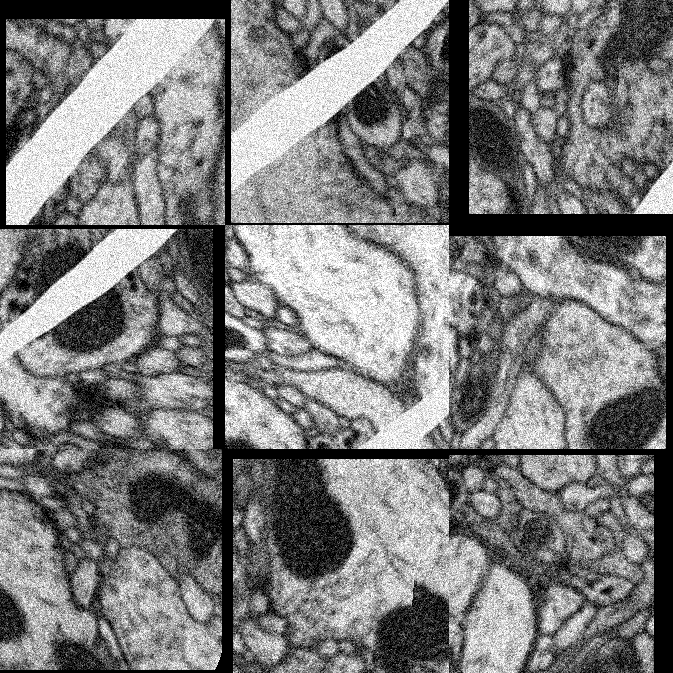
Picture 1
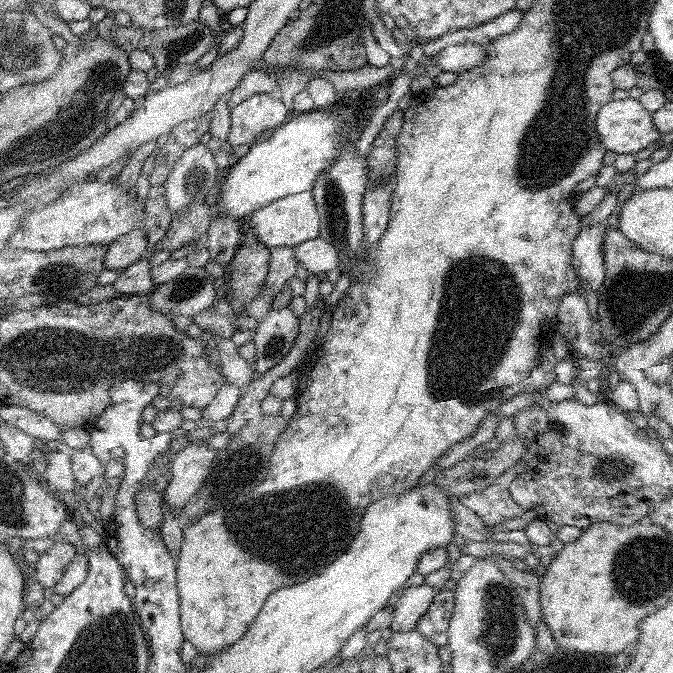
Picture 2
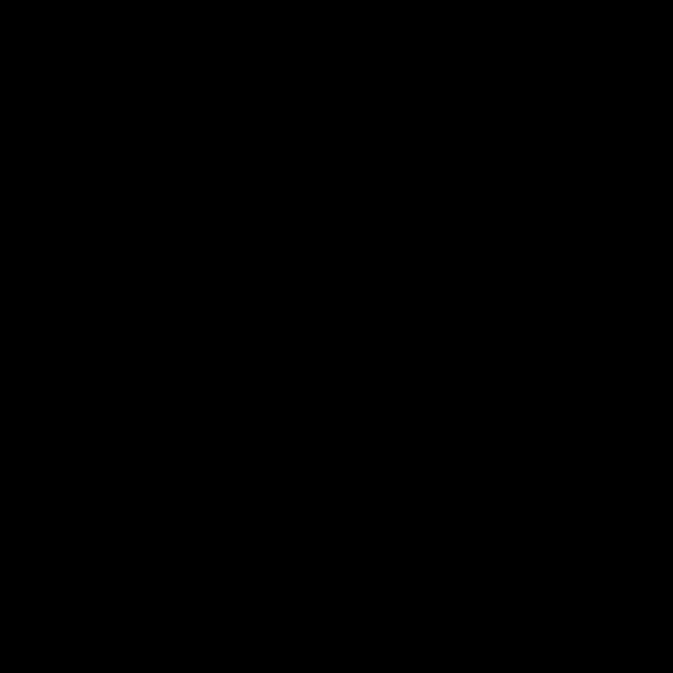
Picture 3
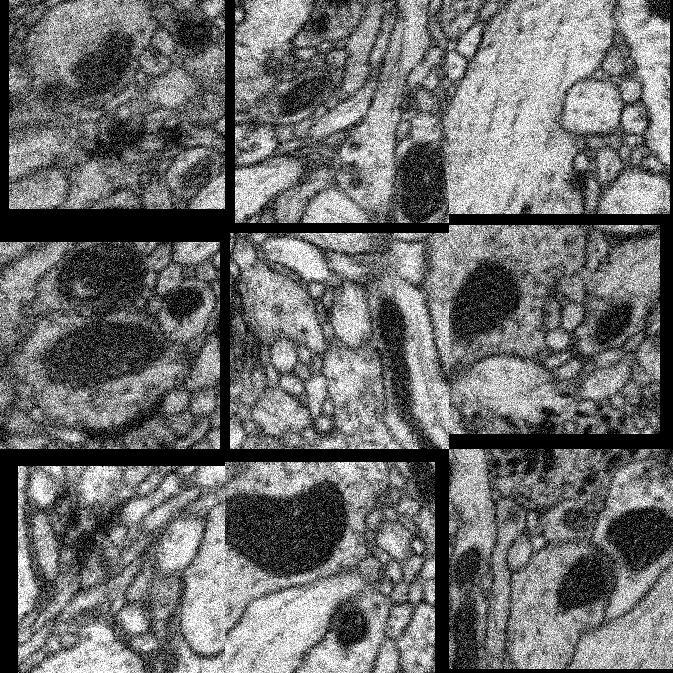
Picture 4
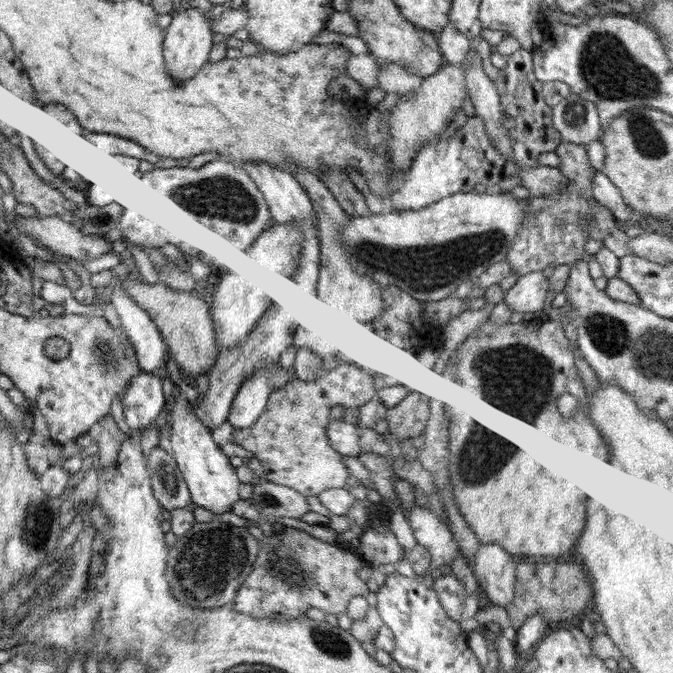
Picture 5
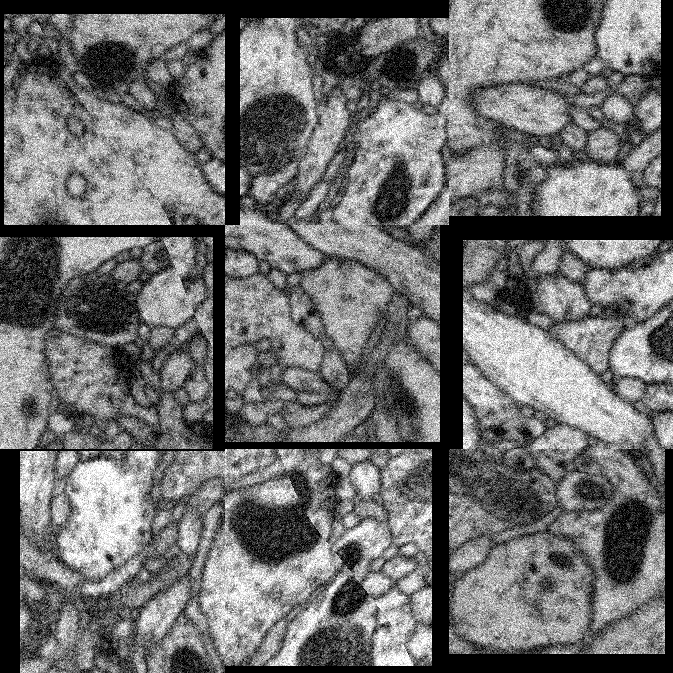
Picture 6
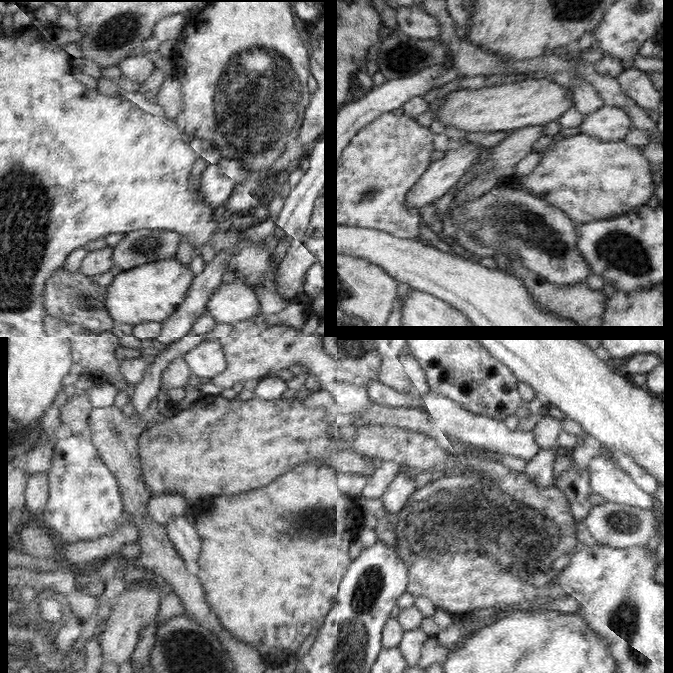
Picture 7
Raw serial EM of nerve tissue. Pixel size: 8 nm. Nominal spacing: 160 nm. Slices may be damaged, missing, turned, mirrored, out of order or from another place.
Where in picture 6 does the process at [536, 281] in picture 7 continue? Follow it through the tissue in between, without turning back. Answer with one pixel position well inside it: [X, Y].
[590, 340]

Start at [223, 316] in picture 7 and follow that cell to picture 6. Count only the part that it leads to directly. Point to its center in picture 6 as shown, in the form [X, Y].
[236, 263]

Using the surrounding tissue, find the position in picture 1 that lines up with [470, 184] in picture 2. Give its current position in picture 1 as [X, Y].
[420, 549]

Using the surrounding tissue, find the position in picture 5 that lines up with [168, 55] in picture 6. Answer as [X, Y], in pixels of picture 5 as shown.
[29, 434]

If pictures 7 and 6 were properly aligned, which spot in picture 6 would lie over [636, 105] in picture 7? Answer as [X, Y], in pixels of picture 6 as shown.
[620, 132]

